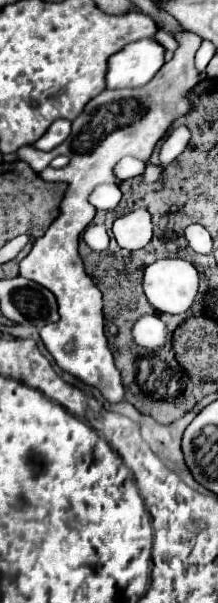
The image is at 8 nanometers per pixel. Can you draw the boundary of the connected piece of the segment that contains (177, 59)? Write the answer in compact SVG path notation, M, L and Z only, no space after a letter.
M182 33L182 35L176 35L176 39L178 39L178 49L174 51L174 57L172 57L172 61L168 61L162 69L160 69L160 73L154 77L154 81L150 81L148 85L144 85L144 87L138 87L138 89L106 89L106 91L102 91L98 97L94 97L88 105L86 105L86 109L82 111L82 115L78 115L78 119L74 119L74 127L72 127L72 133L70 133L70 137L62 143L62 145L58 145L56 149L52 149L52 151L48 151L48 153L44 153L44 151L40 151L40 149L36 149L34 145L24 145L22 149L18 149L16 151L16 155L18 155L18 159L22 159L22 161L26 161L28 165L32 165L32 169L34 171L38 171L38 173L42 173L42 171L46 171L48 169L48 165L50 165L50 161L54 159L54 157L58 157L58 155L68 155L70 157L70 165L68 167L64 167L64 169L50 169L48 173L42 173L42 177L46 179L46 181L64 181L64 183L68 183L68 189L66 189L66 193L64 193L64 203L62 203L62 207L60 207L60 213L58 213L58 217L52 221L52 225L48 227L48 231L42 235L42 237L38 237L36 241L32 241L32 251L20 261L20 275L22 277L26 277L26 279L30 279L30 281L36 281L36 283L40 283L40 285L44 285L46 289L50 289L50 291L54 291L54 295L56 295L56 299L58 299L58 307L60 307L60 321L56 321L56 323L52 323L52 325L46 325L46 327L42 327L40 329L40 337L42 337L42 341L44 341L44 345L46 345L46 349L50 351L50 355L54 357L54 361L56 361L56 365L62 369L62 371L66 371L66 373L70 373L70 375L74 375L74 377L78 377L82 383L86 383L86 385L92 385L92 387L96 387L102 395L104 395L104 399L108 401L108 403L120 403L120 401L124 401L124 385L122 385L122 377L120 377L120 371L116 369L116 365L114 365L114 357L112 357L112 351L108 349L108 341L106 341L106 335L104 335L104 317L102 317L102 293L100 293L100 289L92 283L92 279L86 275L86 271L84 271L84 265L82 265L82 259L80 259L80 255L78 255L78 241L80 241L80 235L82 235L82 231L92 223L92 219L94 219L94 213L96 213L96 207L92 207L90 203L88 203L88 195L94 191L94 187L98 187L98 185L102 185L102 183L112 183L112 185L120 185L122 183L122 179L116 179L116 175L114 175L114 167L116 167L116 163L122 159L122 157L126 157L126 155L132 155L132 157L150 157L152 155L152 151L154 151L154 145L162 139L162 135L166 133L166 129L170 127L170 123L174 121L174 119L178 119L178 117L182 117L184 113L188 113L190 111L190 103L188 103L188 93L190 93L190 89L198 83L198 71L196 71L196 67L194 67L194 51L200 47L200 43L202 43L202 39L198 37L198 35L194 35L194 33Z

